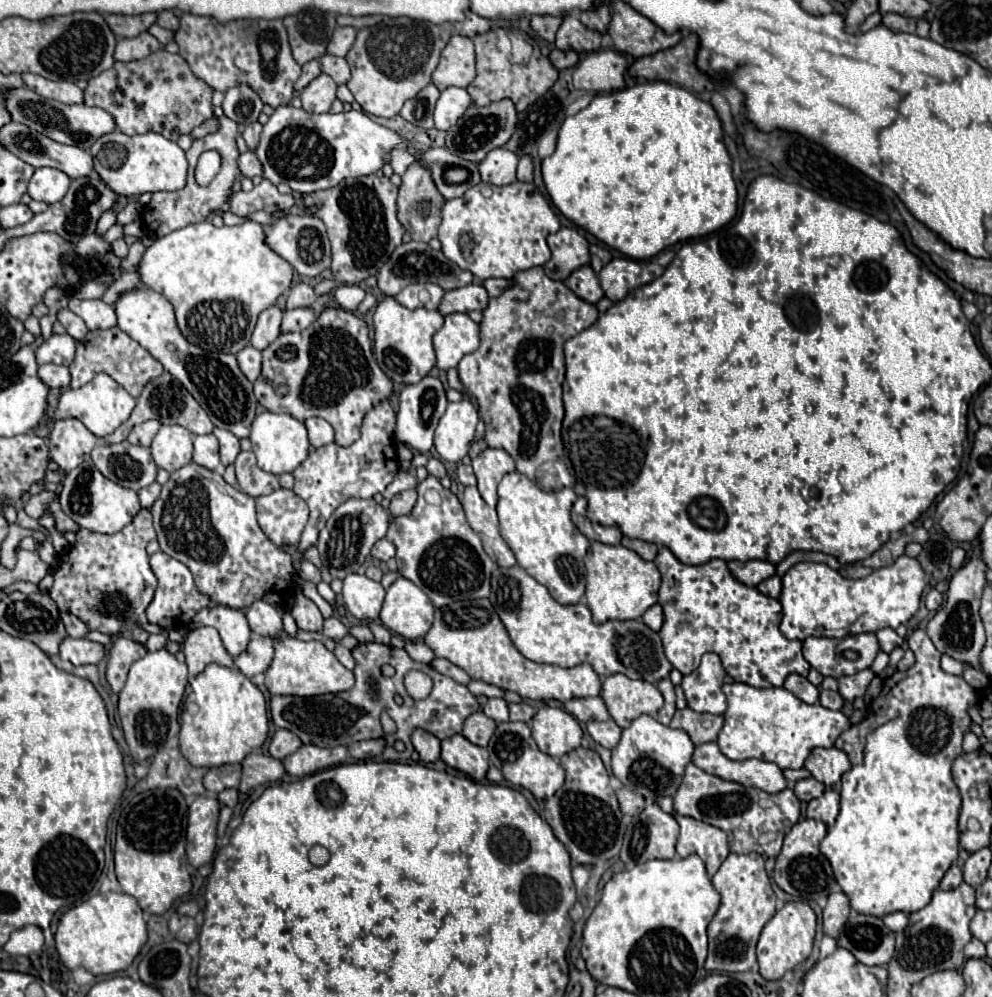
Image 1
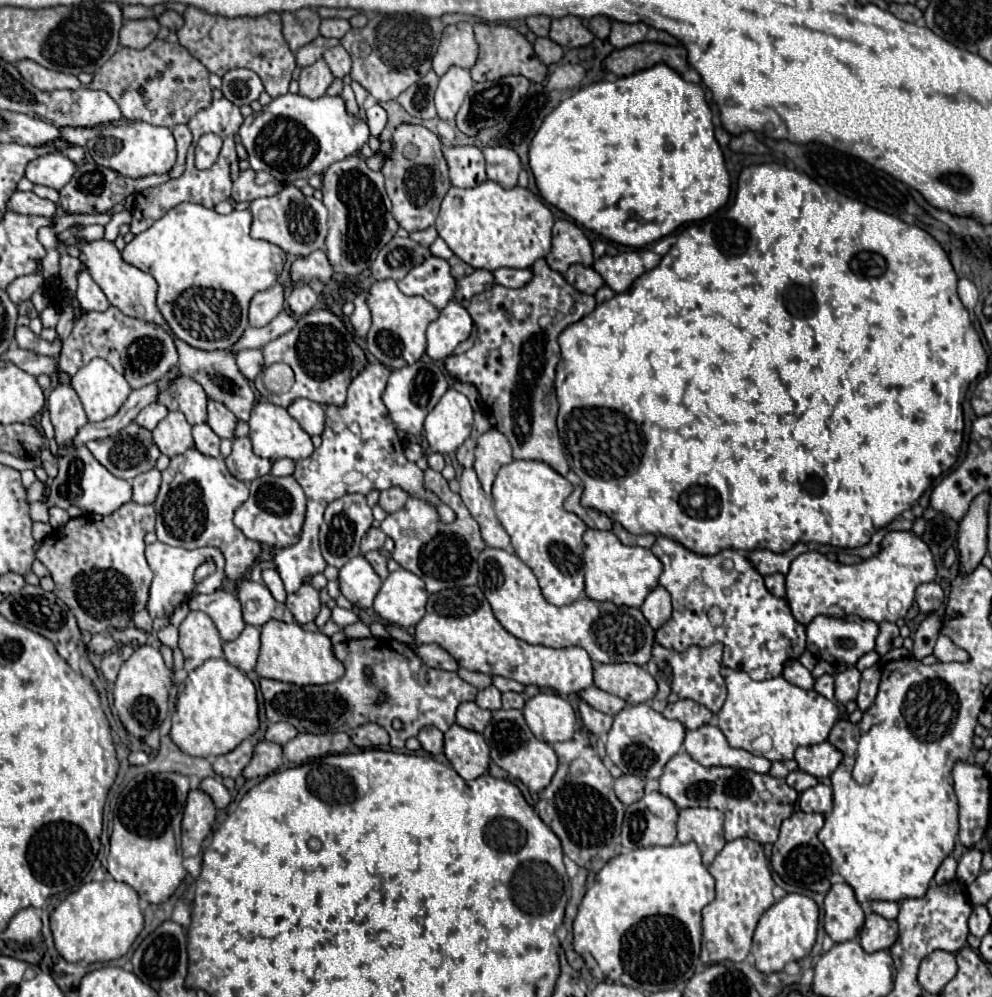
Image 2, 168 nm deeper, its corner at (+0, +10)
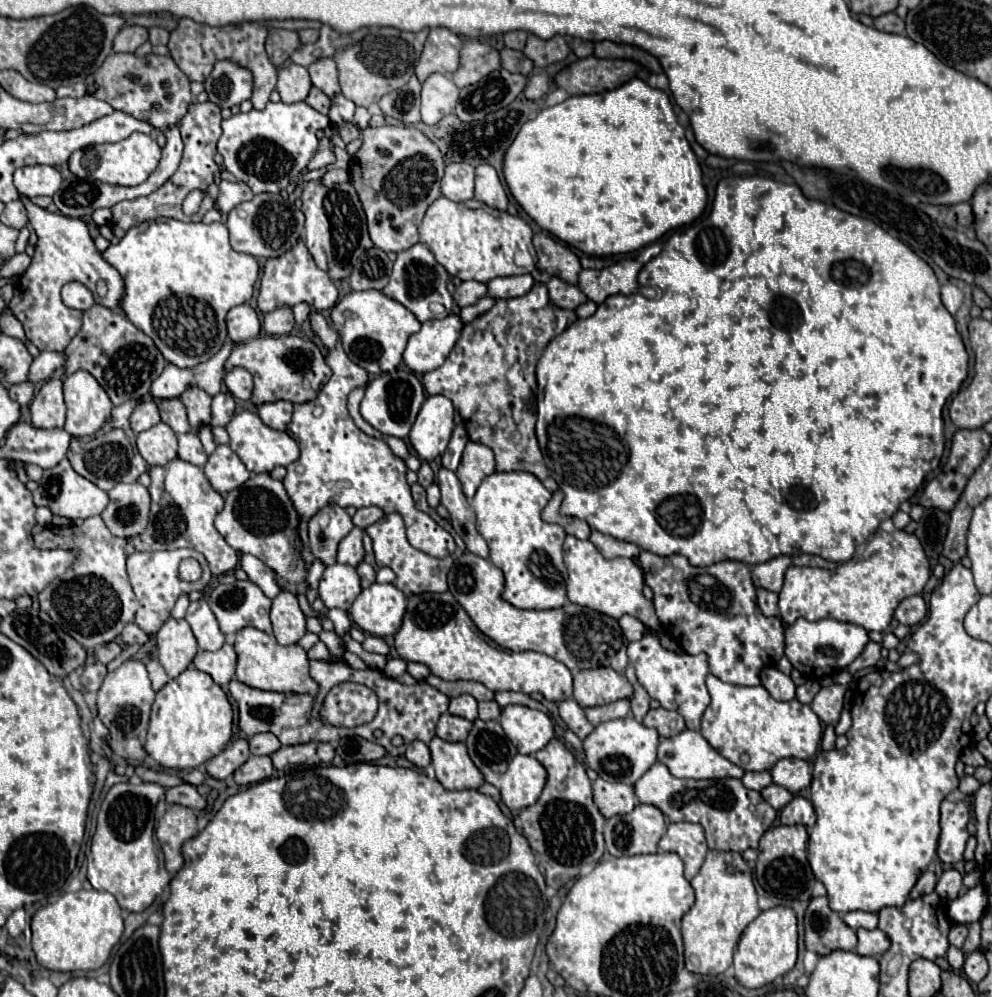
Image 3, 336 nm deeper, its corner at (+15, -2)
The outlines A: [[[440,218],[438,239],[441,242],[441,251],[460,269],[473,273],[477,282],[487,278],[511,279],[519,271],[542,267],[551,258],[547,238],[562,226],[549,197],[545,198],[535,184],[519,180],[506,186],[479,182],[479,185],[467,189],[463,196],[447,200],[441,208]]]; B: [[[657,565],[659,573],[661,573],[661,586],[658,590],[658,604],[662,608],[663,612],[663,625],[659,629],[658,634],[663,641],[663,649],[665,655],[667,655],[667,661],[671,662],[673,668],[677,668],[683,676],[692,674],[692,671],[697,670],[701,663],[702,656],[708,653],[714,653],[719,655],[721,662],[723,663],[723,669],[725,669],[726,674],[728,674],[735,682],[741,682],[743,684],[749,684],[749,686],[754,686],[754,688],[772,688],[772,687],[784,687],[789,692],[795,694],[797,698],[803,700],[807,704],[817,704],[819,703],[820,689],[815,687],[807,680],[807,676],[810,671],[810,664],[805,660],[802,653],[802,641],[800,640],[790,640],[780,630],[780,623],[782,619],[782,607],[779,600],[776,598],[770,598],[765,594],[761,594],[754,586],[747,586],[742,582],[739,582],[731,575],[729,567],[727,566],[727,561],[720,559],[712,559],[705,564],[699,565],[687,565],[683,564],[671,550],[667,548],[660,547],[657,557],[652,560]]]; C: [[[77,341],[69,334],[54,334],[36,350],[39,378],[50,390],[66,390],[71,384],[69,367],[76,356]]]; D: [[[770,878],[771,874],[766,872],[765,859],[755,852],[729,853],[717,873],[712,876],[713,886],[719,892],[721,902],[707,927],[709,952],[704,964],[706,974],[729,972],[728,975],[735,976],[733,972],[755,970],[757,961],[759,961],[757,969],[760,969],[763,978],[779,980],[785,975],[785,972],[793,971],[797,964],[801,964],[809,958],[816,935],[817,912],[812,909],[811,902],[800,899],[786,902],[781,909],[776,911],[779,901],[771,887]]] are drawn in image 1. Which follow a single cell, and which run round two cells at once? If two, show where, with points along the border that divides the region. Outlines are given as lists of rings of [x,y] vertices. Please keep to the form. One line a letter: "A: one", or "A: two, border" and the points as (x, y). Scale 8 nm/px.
A: one
B: two, border (805, 677), (798, 673), (791, 673), (784, 680), (784, 686)
C: two, border (39, 365), (50, 362), (67, 366)
D: two, border (776, 911), (760, 931), (755, 947), (755, 957), (758, 960)

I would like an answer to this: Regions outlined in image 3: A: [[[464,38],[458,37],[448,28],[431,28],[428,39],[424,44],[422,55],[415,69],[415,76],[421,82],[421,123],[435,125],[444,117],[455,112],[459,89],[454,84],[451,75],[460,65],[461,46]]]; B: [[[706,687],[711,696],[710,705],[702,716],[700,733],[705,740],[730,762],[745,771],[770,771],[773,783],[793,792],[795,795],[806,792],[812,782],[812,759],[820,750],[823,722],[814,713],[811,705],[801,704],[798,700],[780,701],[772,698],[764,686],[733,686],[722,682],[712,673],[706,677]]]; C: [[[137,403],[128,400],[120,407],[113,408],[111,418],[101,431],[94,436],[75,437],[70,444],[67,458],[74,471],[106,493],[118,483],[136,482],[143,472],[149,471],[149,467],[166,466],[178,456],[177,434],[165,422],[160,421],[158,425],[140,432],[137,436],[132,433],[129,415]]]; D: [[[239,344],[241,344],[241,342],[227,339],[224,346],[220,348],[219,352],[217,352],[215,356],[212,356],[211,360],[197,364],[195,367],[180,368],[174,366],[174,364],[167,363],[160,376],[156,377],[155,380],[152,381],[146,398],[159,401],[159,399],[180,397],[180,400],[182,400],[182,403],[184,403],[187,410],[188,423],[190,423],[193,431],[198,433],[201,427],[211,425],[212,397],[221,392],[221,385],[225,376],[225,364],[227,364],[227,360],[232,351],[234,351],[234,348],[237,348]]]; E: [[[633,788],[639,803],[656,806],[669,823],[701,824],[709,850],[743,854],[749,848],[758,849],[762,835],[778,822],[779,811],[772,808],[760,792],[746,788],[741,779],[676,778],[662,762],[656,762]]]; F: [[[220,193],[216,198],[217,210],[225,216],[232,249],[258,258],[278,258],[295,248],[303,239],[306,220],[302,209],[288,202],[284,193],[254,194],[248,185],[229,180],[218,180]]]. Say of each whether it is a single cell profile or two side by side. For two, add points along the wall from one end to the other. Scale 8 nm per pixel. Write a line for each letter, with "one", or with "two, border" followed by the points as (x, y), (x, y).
A: two, border (450, 75), (434, 72), (421, 83)
B: two, border (809, 761), (797, 757), (782, 757), (771, 770)
C: two, border (136, 436), (134, 443), (137, 451), (149, 466)
D: two, border (178, 396), (189, 387), (195, 386), (203, 389), (211, 397)
E: one
F: two, border (255, 195), (247, 201), (236, 205), (225, 217)

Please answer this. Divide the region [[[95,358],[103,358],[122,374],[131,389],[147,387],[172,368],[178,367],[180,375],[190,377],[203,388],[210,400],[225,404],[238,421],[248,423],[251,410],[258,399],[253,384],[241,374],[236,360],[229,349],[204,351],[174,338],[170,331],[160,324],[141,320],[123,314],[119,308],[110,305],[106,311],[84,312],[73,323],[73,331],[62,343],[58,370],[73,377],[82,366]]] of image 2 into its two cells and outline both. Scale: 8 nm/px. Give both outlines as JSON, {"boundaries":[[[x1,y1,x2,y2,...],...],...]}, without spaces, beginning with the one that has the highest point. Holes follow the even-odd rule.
{"boundaries":[[[113,305,103,312,84,312,74,321,73,331,62,343,58,370,73,377,95,358,109,362,125,377,131,389,147,387,147,384,166,376,179,363,179,353,170,331,165,331,160,324,127,316]],[[174,338,174,342,179,353,178,369,180,375,195,380,195,383,198,383,203,388,208,399,225,404,237,417,238,421,248,423,253,405,258,399,258,394,255,392,253,384,247,381,247,378,237,368,235,357,231,355,229,349,204,351,193,348,178,338]]]}

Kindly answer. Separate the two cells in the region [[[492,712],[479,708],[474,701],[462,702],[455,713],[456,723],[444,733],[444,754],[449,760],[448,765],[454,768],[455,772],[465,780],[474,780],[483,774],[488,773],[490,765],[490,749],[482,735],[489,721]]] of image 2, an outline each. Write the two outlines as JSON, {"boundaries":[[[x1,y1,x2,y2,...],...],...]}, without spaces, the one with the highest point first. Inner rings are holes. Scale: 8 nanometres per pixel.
{"boundaries":[[[474,701,462,702,455,713,456,724,472,730,483,733,489,721,491,721,492,712,479,708]],[[456,723,444,733,444,754,448,765,465,780,488,773,490,749,480,732,467,730]]]}

